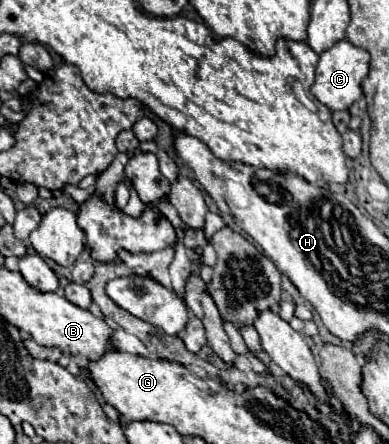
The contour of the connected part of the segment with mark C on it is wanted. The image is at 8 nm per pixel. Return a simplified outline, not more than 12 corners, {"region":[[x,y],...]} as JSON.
{"region":[[347,39],[323,51],[313,93],[331,111],[363,95],[369,55]]}

